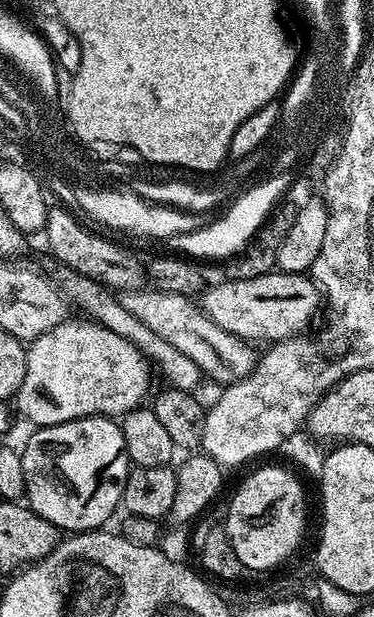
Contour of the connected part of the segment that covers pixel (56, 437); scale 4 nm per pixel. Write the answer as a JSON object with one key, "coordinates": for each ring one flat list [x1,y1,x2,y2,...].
{"coordinates":[[101,416,101,417,82,417,76,421,66,421,60,425,45,425,34,430,35,434,27,441,27,446,22,446,23,467,25,469,25,501,26,504,37,515,49,519,60,531,95,531,103,525,115,513,115,508,120,508,123,500,123,488,127,482,129,472,129,462,127,452,125,451,125,439,123,438,123,427,118,420]]}

